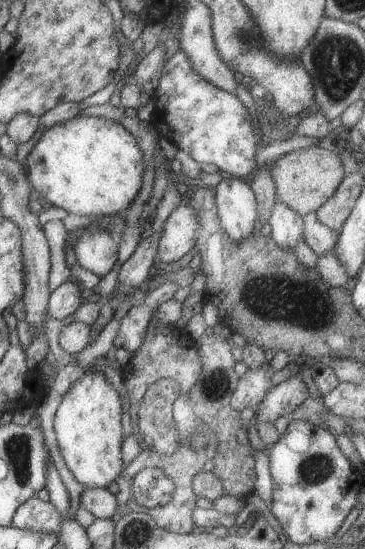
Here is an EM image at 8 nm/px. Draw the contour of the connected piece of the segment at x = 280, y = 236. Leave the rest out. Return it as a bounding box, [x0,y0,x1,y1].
[267,200,303,250]

